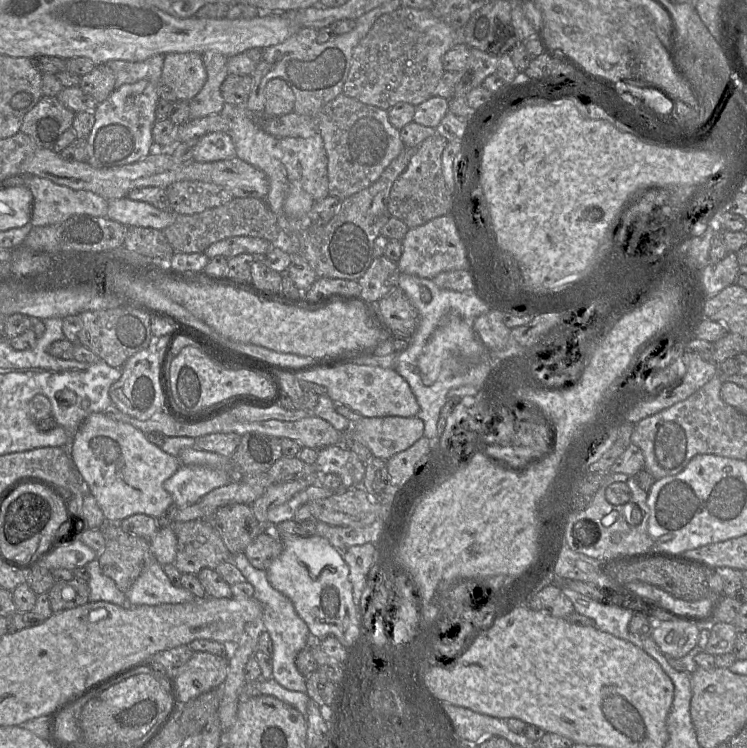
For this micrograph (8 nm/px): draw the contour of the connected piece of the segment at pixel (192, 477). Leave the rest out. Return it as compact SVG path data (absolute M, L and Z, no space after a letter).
M181 465L164 483L178 509L197 503L210 491L231 482L228 471L198 465Z

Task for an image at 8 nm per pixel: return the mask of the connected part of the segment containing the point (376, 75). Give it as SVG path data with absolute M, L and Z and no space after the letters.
M399 7L380 16L354 48L343 93L384 110L399 102L417 106L432 96L445 72L443 56L459 39L461 31L435 17L430 9Z

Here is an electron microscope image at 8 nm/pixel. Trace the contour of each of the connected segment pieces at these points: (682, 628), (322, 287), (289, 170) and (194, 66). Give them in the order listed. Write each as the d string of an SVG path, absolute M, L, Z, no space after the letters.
M663 620L654 624L651 637L666 657L681 658L697 645L702 627L696 621Z
M318 277L316 281L302 292L303 300L317 301L328 296L360 297L361 287L358 280Z
M319 132L309 138L279 138L278 146L289 183L299 183L315 201L327 197L328 158Z
M172 52L164 56L160 85L168 86L177 100L189 102L201 90L206 78L200 54Z

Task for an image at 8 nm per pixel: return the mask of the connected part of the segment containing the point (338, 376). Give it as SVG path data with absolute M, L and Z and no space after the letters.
M343 360L315 367L304 373L296 371L295 376L298 380L325 387L327 395L334 403L342 403L362 417L415 417L419 412L419 404L408 382L394 368L360 365Z

